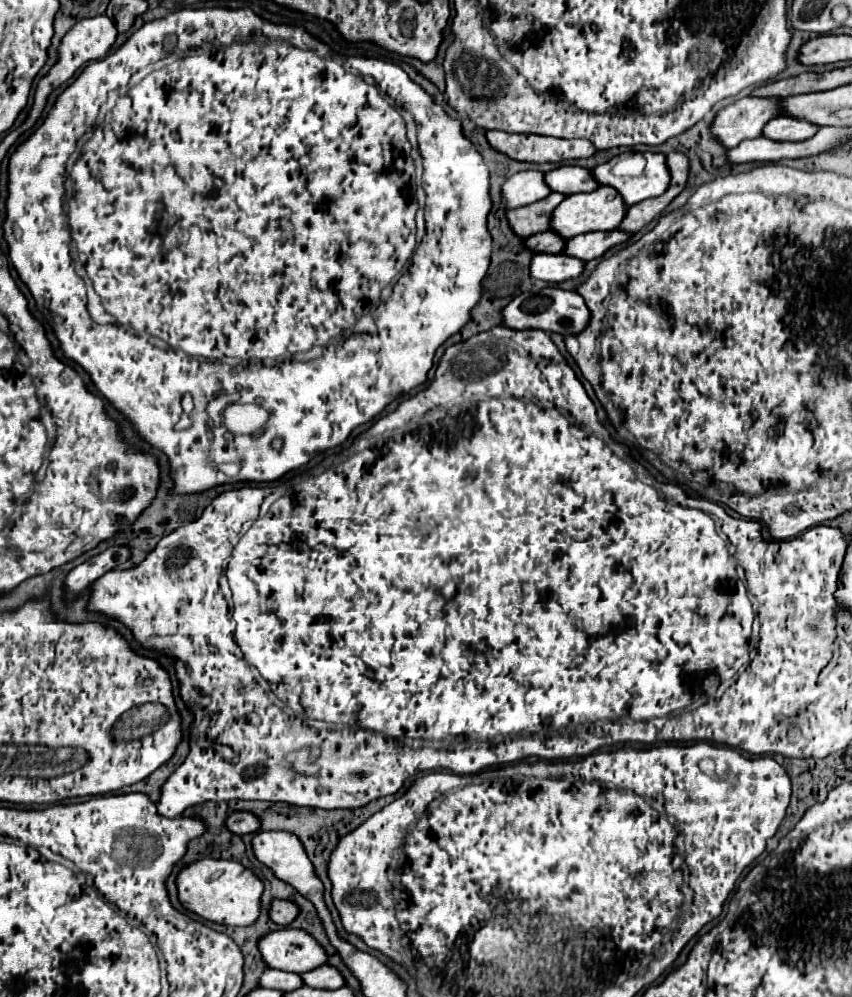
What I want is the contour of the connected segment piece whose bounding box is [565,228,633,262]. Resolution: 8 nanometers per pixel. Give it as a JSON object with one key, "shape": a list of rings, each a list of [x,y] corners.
{"shape":[[[599,230],[599,232],[587,232],[579,234],[571,240],[567,240],[567,254],[587,262],[593,258],[601,258],[607,250],[611,250],[617,244],[625,244],[633,234],[625,230]]]}

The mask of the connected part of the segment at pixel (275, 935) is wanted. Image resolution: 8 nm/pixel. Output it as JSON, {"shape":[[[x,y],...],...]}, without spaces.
{"shape":[[[281,928],[267,934],[267,938],[259,942],[259,950],[269,968],[297,974],[315,970],[329,958],[325,948],[301,928]]]}

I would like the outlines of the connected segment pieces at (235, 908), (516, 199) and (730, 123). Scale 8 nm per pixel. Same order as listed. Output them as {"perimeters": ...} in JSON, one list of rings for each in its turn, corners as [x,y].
{"perimeters":[[[[203,858],[185,866],[177,876],[179,900],[185,908],[205,920],[225,926],[251,926],[261,914],[263,882],[235,860]]],[[[525,170],[507,178],[507,182],[503,184],[503,196],[507,200],[507,206],[521,208],[549,196],[551,190],[547,188],[543,176],[545,174],[539,170]]],[[[747,96],[719,110],[711,128],[725,148],[733,148],[745,138],[759,138],[765,124],[781,114],[781,98]]]]}

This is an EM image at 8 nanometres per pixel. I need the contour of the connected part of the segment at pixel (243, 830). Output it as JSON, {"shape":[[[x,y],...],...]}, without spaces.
{"shape":[[[231,812],[227,818],[227,828],[233,834],[251,834],[261,828],[261,820],[253,812]]]}

